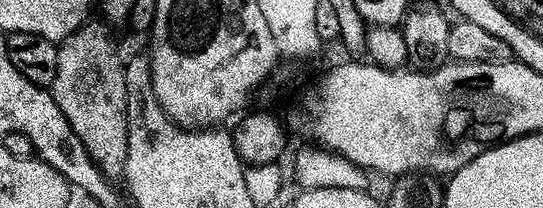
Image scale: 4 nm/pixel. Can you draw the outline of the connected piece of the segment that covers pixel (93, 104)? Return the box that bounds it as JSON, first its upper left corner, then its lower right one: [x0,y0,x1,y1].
[50,19,128,179]

